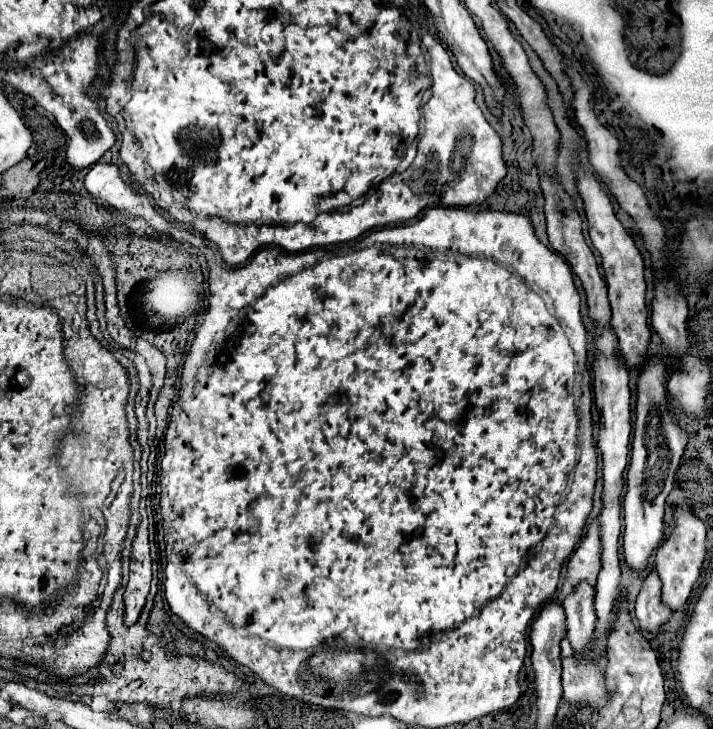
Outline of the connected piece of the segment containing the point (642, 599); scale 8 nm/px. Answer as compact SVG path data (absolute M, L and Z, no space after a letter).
M655 570L649 572L649 576L643 582L643 588L635 602L635 614L639 620L641 630L655 632L661 624L665 624L671 616L671 608L661 598L661 580Z

